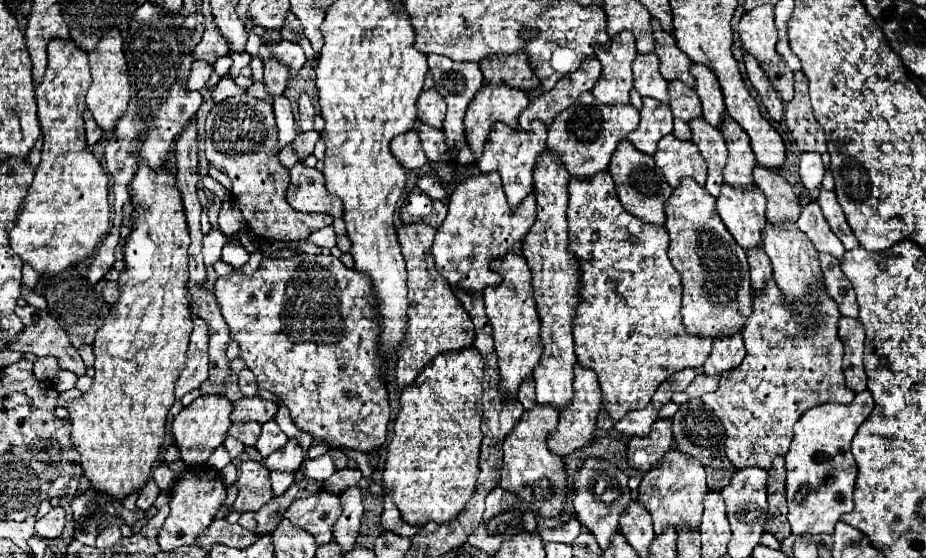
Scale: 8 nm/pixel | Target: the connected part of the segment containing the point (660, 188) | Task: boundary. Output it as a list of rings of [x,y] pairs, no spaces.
[[[623,138],[617,144],[617,150],[613,152],[613,158],[607,166],[607,172],[613,176],[619,202],[623,204],[623,208],[629,214],[633,214],[639,220],[649,222],[649,224],[663,224],[665,200],[669,198],[673,188],[665,182],[665,176],[661,174],[661,170],[657,170],[657,164],[655,164],[653,156],[647,156],[647,154],[639,152],[629,140]]]

